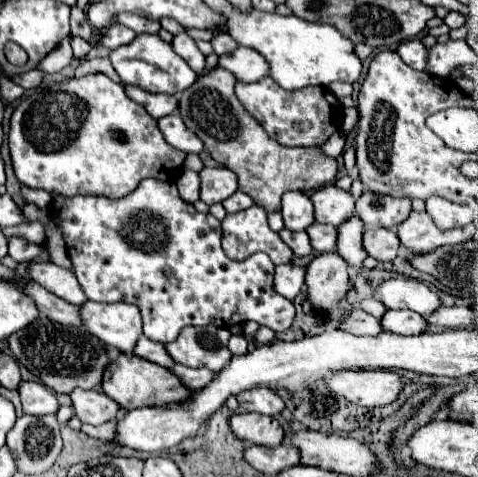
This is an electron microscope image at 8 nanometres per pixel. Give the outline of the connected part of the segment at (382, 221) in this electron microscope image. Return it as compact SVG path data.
M364 193L356 201L356 213L366 227L396 229L412 213L412 201L392 199L390 195Z

